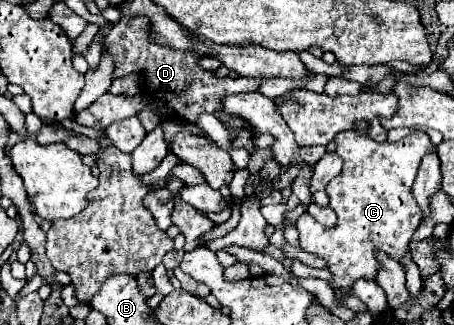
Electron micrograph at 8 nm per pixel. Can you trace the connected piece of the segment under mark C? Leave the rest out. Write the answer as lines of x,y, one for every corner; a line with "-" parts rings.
419,129
397,143
377,143
355,131
341,131
335,141
335,153
343,159
343,171
329,181
325,191
337,213
337,223
325,227
309,213
303,213
295,221
295,227
299,231
299,249
327,261
331,273
329,287
335,291
337,305
341,305
341,295
349,293
357,279
377,277
379,251
399,263
409,251
409,241
423,221
423,211
411,195
411,185
423,155
433,149
433,143
429,135

